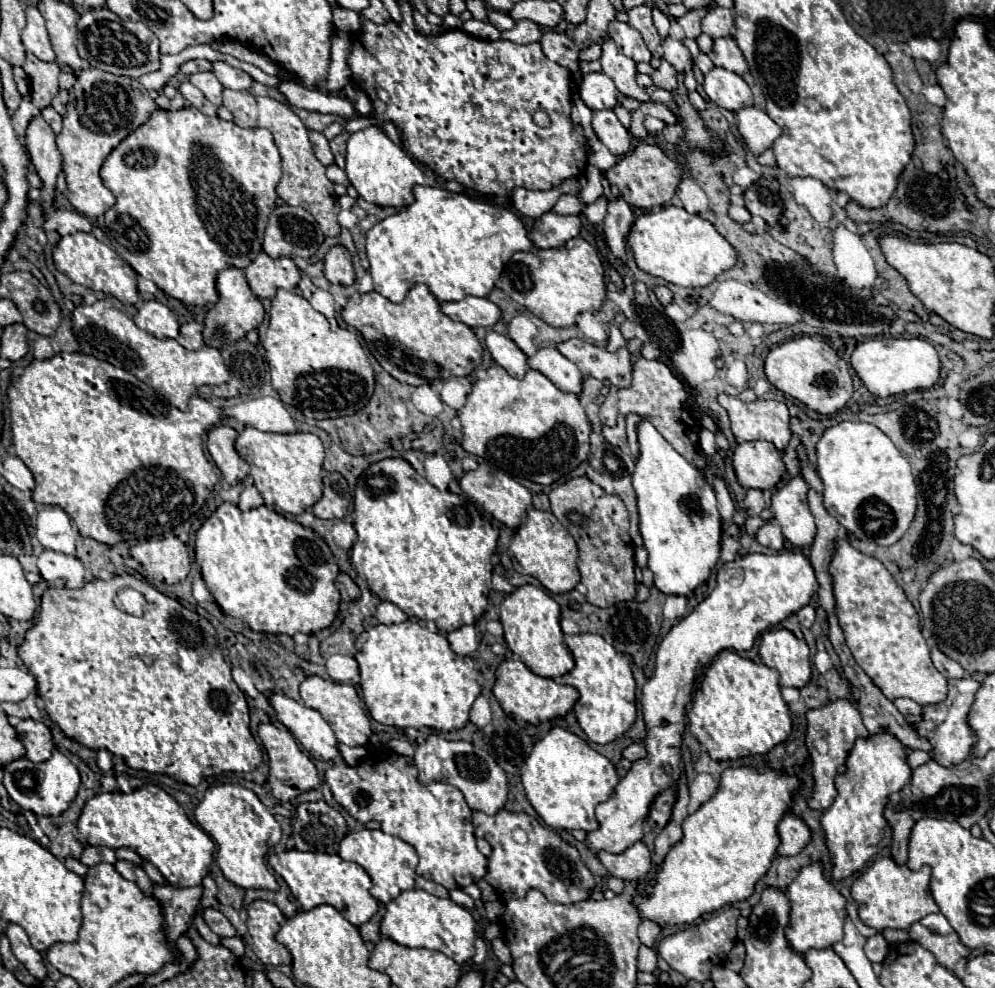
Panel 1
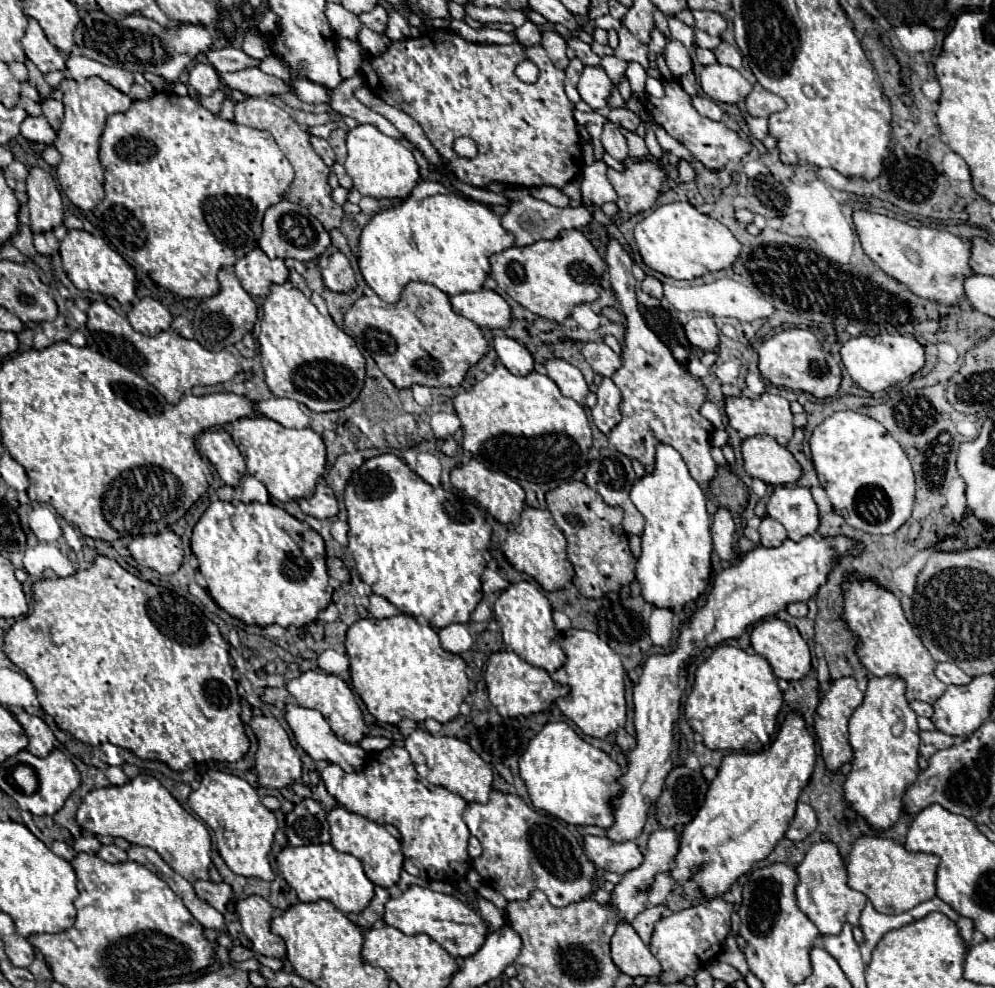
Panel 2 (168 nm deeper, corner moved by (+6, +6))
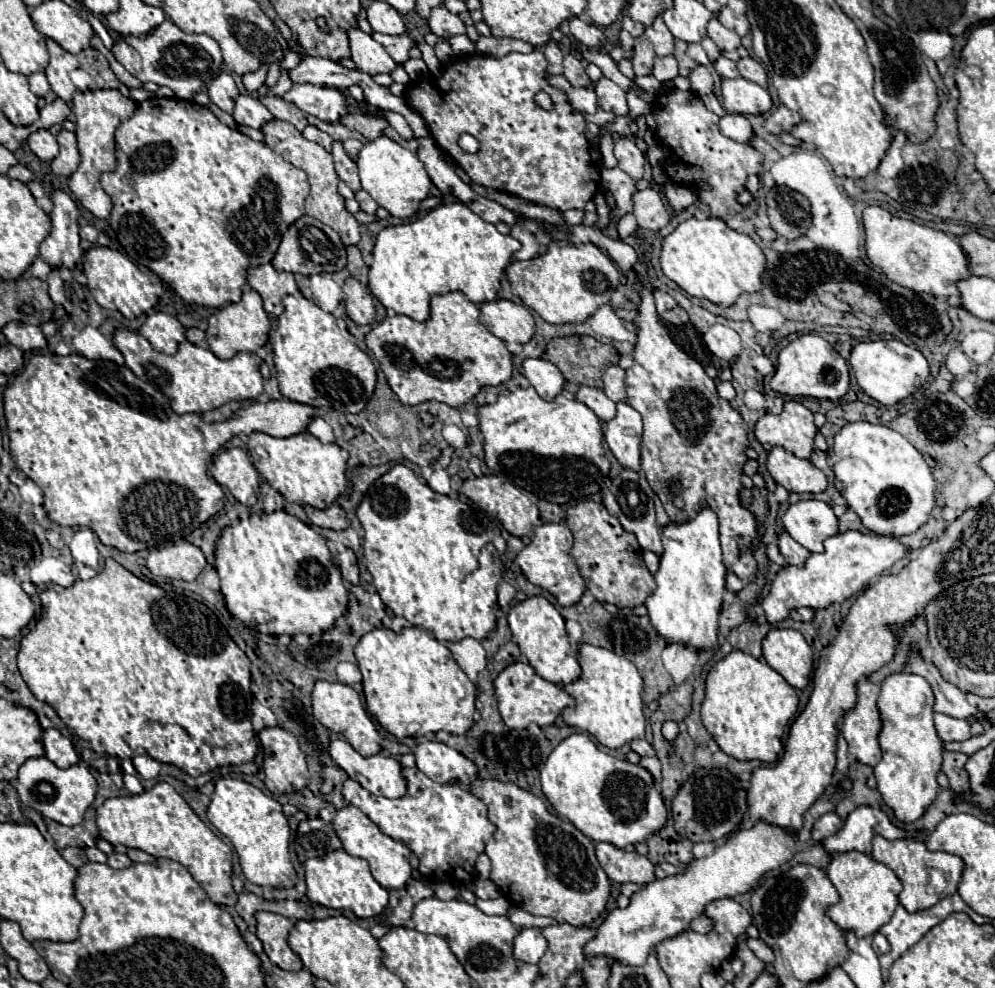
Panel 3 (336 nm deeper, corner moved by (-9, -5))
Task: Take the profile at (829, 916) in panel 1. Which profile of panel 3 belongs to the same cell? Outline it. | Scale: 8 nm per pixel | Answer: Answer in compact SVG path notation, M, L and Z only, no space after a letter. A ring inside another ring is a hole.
M852 851L836 855L826 873L840 893L840 901L828 907L828 915L838 927L854 931L858 937L866 937L874 935L884 923L890 921L894 909L898 907L898 893L902 891L902 883L890 867L874 861L870 855Z

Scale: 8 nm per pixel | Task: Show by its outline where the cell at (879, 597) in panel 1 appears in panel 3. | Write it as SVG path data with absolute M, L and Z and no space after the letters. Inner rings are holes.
M914 653L908 659L906 671L922 675L930 683L934 697L936 697L936 703L934 703L936 713L944 713L944 715L950 715L956 719L968 719L968 717L976 715L976 709L972 709L972 705L968 705L966 695L956 685L944 681L940 671L934 665L928 665L920 655Z

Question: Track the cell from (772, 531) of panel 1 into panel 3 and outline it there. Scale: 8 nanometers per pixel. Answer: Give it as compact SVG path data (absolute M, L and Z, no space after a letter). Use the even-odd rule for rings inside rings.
M786 531L780 533L778 537L778 547L780 547L780 553L784 555L784 559L790 563L790 565L804 565L804 561L808 559L810 551L806 547L802 547L800 543L796 543Z

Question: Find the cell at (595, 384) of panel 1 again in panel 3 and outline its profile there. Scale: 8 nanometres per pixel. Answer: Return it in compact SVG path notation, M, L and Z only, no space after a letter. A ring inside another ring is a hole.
M568 335L568 337L554 337L546 347L546 359L552 361L566 377L566 381L574 385L588 385L602 389L602 373L610 365L618 365L618 351L610 343L600 343L590 335Z

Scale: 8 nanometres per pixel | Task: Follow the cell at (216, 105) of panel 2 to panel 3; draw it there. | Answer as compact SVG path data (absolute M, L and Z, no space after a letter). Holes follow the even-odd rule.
M240 95L236 99L236 109L232 115L238 125L248 125L252 129L262 129L268 121L274 119L274 115L262 105L262 101L252 95Z

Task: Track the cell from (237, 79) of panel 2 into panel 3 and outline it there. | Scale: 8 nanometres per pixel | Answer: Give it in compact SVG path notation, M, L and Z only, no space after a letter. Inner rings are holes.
M310 83L294 85L284 95L284 99L328 123L338 123L348 113L348 101L344 93L332 87L320 87Z

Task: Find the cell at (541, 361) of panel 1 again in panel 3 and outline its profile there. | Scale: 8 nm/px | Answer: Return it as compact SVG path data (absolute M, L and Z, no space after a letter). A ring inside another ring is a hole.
M582 385L576 393L576 399L580 403L584 403L586 407L590 407L602 421L610 421L616 415L616 403L610 401L602 389L594 389L594 387L586 387Z

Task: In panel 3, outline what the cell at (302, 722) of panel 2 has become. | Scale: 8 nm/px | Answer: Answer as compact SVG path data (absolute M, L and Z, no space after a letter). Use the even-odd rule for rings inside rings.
M334 739L330 743L330 755L342 767L350 779L358 781L372 795L380 793L390 799L400 799L406 793L406 781L402 765L394 757L372 755L362 757L348 741Z

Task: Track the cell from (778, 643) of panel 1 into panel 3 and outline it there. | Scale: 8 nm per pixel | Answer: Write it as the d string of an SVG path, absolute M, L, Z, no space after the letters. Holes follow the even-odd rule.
M770 629L762 641L762 655L792 687L804 689L810 683L814 651L800 631Z

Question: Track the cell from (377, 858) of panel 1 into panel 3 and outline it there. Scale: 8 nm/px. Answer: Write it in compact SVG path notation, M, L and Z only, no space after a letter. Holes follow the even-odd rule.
M346 805L342 807L334 821L332 821L334 829L336 829L336 835L340 837L346 853L350 853L352 857L362 857L370 863L370 869L372 869L372 875L374 879L384 887L384 889L402 889L410 875L412 875L412 867L408 863L410 859L410 849L400 843L400 841L394 841L390 839L388 835L382 835L380 829L354 805Z

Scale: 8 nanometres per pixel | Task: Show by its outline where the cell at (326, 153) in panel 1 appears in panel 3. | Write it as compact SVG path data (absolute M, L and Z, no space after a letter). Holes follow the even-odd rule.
M334 141L334 143L332 143L332 157L334 157L334 165L336 165L338 177L340 177L354 193L360 191L360 177L358 177L356 163L344 153L342 141Z

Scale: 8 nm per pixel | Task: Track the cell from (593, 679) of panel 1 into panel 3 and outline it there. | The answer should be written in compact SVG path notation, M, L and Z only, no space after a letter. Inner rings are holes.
M580 643L576 651L576 659L582 667L582 675L578 681L564 687L576 699L572 709L564 709L560 715L564 723L588 731L594 735L602 745L610 749L618 749L632 739L644 739L646 719L642 713L642 689L644 681L638 669L624 657L616 655L614 651Z

